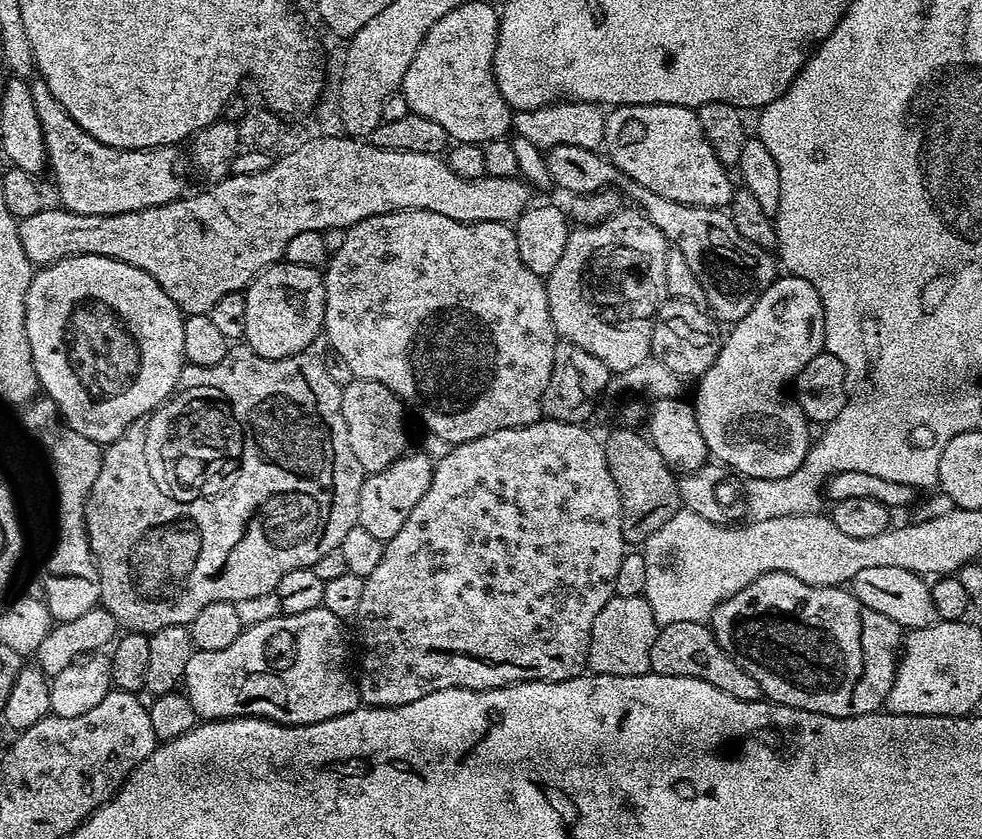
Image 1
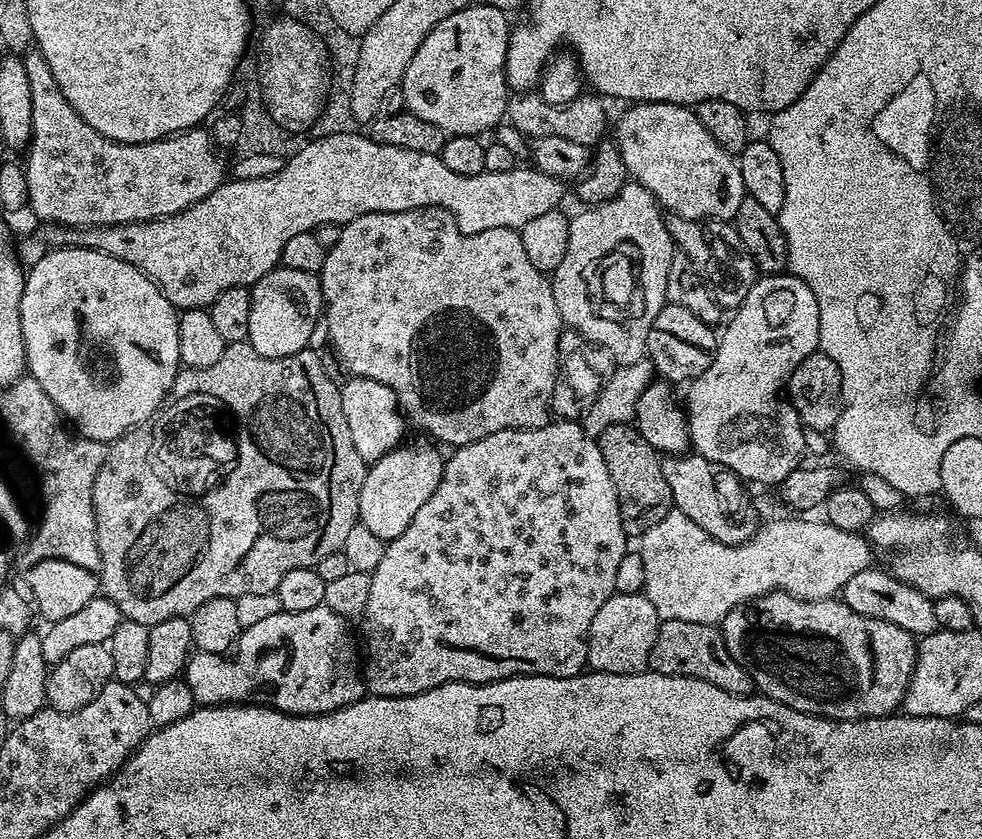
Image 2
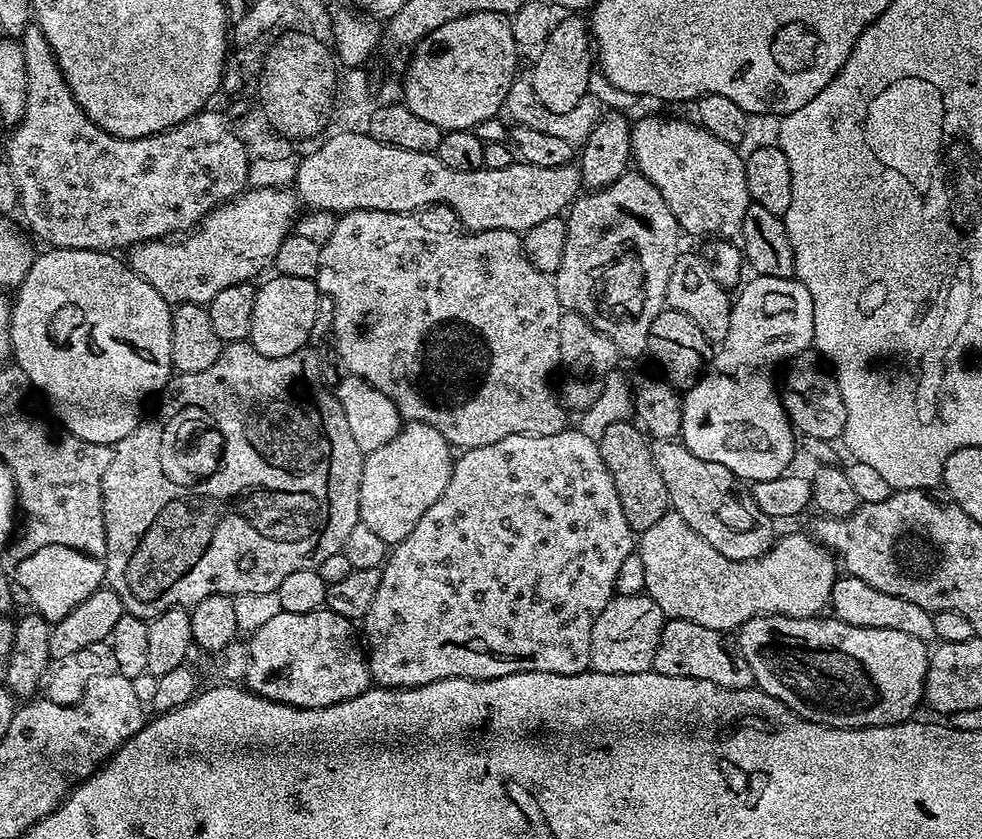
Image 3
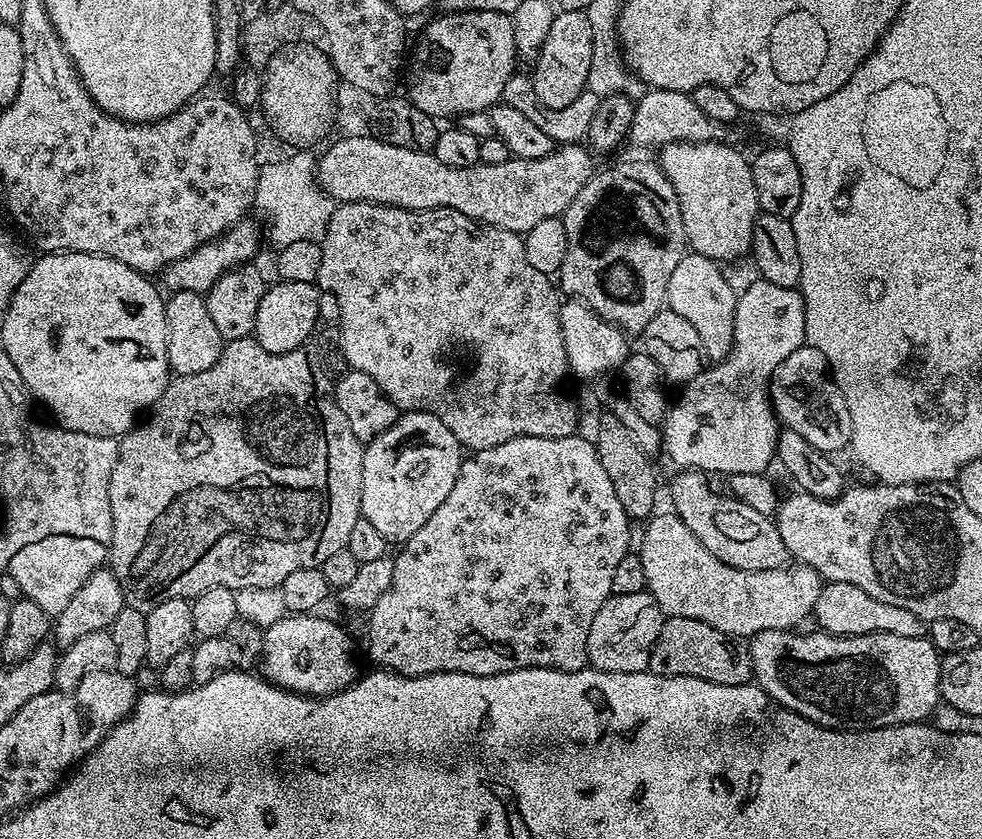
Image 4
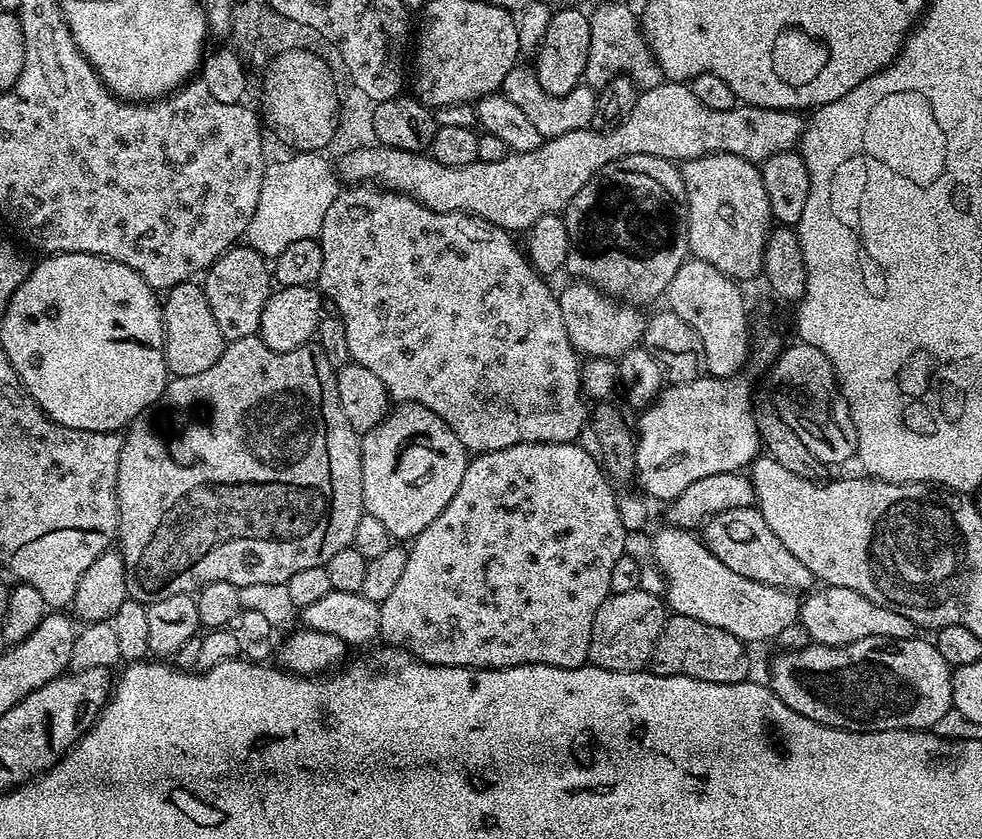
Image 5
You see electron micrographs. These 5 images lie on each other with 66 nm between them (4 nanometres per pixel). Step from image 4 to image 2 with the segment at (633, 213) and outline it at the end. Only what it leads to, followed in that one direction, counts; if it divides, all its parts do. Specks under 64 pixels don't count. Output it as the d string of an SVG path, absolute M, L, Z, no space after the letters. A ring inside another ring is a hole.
M635 182L624 184L614 198L579 210L568 222L570 242L566 242L566 258L562 258L550 276L561 325L605 348L617 365L638 362L646 356L650 326L654 326L654 318L658 318L668 298L666 278L670 274L674 245L665 213L650 190Z

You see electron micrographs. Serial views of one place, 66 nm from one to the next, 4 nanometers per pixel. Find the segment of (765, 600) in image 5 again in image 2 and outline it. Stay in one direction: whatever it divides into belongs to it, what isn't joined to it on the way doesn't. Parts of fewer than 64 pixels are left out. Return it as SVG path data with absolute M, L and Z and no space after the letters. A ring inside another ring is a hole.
M675 510L666 514L662 522L654 522L650 530L646 530L638 537L638 551L642 554L642 562L646 566L646 582L644 583L643 595L647 596L650 602L654 602L654 610L658 610L661 621L677 620L678 622L702 622L713 626L719 625L730 614L730 610L747 605L749 602L755 602L759 596L765 596L768 592L788 592L796 596L799 600L830 600L833 599L845 586L862 570L873 567L874 549L867 539L859 532L847 532L838 530L838 526L820 520L808 520L812 518L792 518L796 520L772 520L769 524L761 523L756 532L750 539L741 544L723 544L718 542L718 538L710 538L702 526L697 526L691 518L686 518L686 514Z

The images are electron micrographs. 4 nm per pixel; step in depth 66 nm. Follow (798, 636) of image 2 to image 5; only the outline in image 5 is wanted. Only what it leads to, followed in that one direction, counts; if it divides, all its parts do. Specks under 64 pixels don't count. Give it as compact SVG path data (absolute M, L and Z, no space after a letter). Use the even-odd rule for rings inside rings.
M862 638L858 642L850 642L846 646L838 646L837 648L815 642L805 643L805 648L800 648L797 652L784 652L781 656L773 658L772 681L770 681L772 693L778 698L782 698L782 702L786 702L786 706L790 706L790 710L798 710L798 714L802 714L814 722L825 724L831 728L846 728L850 732L881 732L882 730L910 730L911 732L918 732L931 730L934 722L938 722L938 718L942 718L942 714L953 711L952 668L946 662L946 658L942 658L942 654L938 654L935 643L931 639L920 639Z

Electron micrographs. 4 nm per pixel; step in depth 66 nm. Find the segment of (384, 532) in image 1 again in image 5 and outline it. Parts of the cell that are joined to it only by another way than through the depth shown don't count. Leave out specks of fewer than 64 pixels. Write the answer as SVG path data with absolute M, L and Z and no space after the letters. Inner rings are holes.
M401 403L381 424L363 433L360 457L364 511L386 526L393 541L410 542L450 506L450 498L454 498L462 474L466 474L470 453L434 410Z

